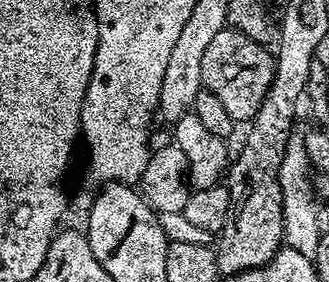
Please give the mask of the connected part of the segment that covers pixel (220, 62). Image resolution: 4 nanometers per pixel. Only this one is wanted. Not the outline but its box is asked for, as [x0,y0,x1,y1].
[202,28,276,123]

